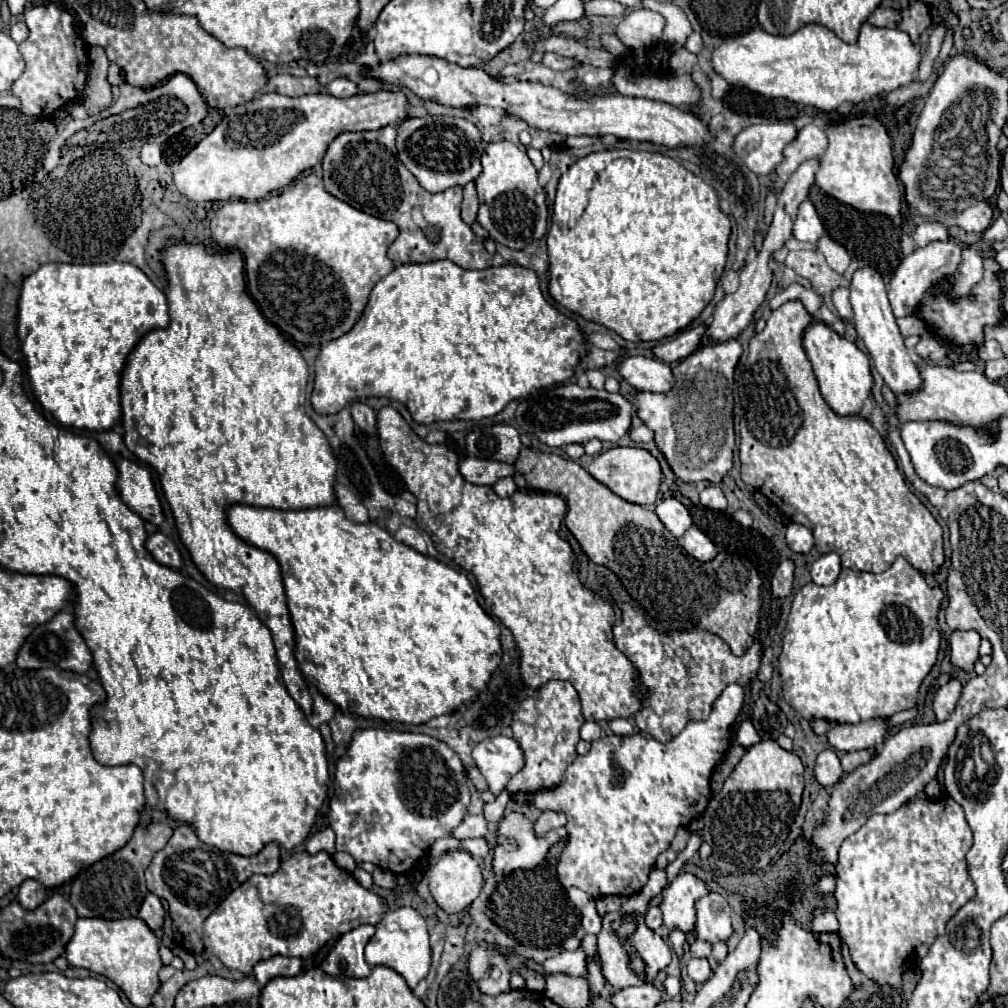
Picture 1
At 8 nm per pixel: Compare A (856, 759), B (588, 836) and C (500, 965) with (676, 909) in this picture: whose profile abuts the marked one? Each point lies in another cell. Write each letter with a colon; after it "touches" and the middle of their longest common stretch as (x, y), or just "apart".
A: apart
B: apart
C: apart

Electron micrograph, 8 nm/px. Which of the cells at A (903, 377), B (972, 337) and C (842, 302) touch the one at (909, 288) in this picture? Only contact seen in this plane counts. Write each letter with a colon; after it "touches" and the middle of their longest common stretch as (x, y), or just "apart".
A: touches (889, 301)
B: touches (921, 301)
C: apart

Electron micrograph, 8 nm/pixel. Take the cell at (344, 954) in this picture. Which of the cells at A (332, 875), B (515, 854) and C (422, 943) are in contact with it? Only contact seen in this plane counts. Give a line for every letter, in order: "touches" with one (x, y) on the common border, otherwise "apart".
A: touches (356, 927)
B: apart
C: touches (364, 948)

